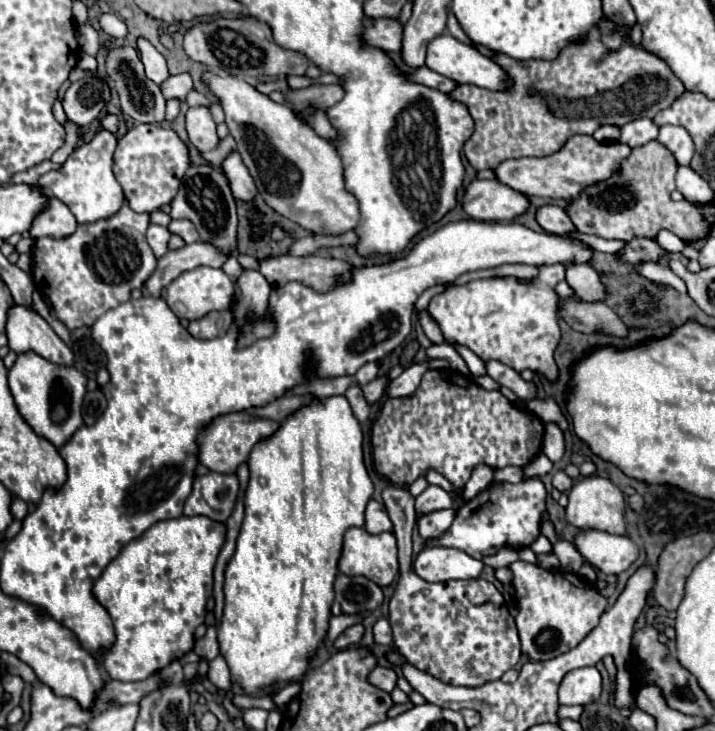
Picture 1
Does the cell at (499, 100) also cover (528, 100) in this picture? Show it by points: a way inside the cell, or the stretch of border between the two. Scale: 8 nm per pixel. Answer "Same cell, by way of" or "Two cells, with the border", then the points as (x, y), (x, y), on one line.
Same cell, by way of (512, 102)

